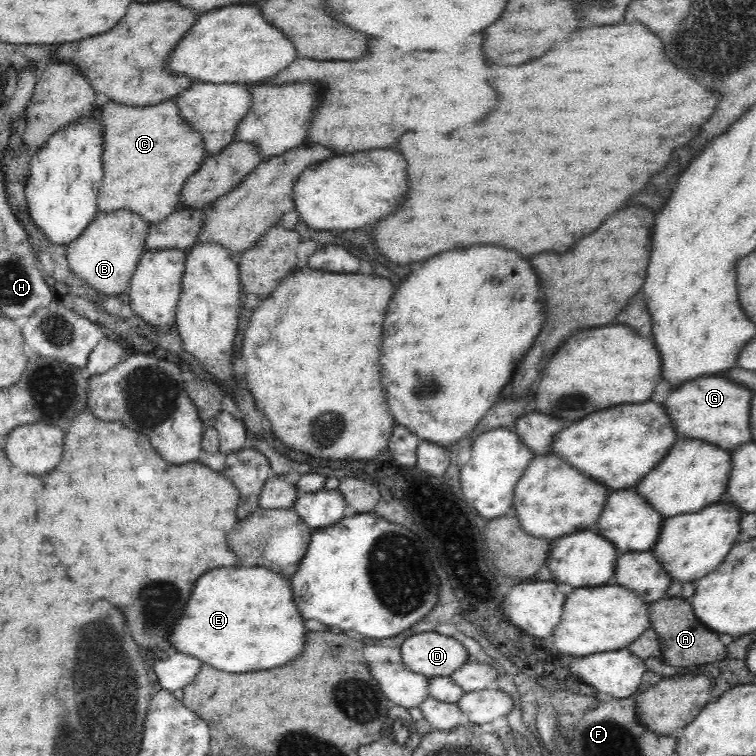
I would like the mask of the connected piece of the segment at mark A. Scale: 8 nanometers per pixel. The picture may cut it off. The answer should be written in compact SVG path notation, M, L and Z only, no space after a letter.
M664 597L648 605L647 615L660 643L660 658L666 665L685 668L710 664L726 658L726 640L711 631L694 615L691 604L684 597Z

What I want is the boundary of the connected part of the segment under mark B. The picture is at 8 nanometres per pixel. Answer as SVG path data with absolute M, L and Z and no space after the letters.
M127 210L98 212L82 234L66 246L70 270L104 296L122 294L126 288L129 288L136 264L145 252L149 227L149 223L142 220L136 212Z

